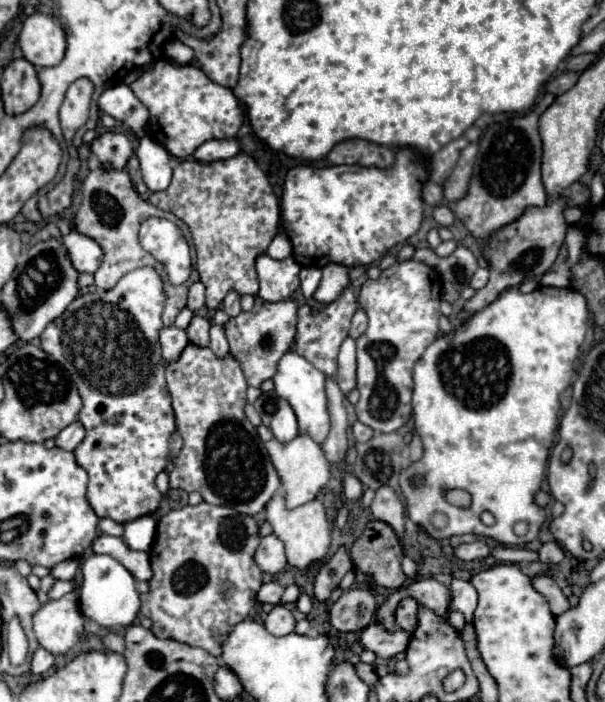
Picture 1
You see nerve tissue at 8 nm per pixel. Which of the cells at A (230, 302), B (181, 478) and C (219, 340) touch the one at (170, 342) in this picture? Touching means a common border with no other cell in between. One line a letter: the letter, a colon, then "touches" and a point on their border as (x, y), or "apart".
A: apart
B: touches (180, 355)
C: apart

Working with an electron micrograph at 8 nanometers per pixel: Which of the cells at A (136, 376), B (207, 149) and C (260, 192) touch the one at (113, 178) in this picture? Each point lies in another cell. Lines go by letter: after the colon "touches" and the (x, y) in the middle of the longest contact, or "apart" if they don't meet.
A: touches (121, 277)
B: apart
C: touches (171, 213)

